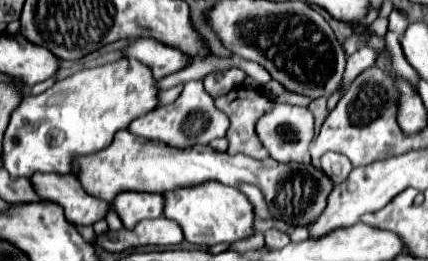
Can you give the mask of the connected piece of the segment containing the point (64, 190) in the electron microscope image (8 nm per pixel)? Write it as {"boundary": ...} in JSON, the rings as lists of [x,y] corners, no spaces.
{"boundary":[[[35,174],[31,182],[35,182],[39,198],[57,202],[65,210],[65,218],[73,224],[91,226],[93,222],[105,218],[109,210],[109,204],[89,196],[73,174]]]}

